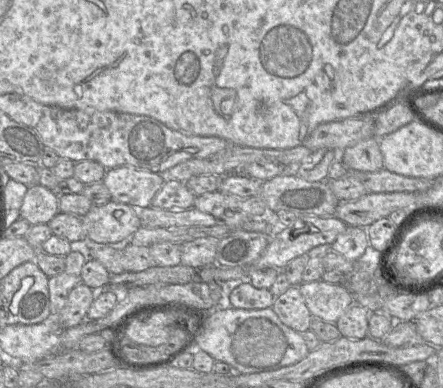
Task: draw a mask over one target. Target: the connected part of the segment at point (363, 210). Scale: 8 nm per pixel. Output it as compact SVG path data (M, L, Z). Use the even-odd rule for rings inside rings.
M414 192L367 193L356 200L340 201L334 216L348 226L367 228L397 209L415 208L416 195Z

